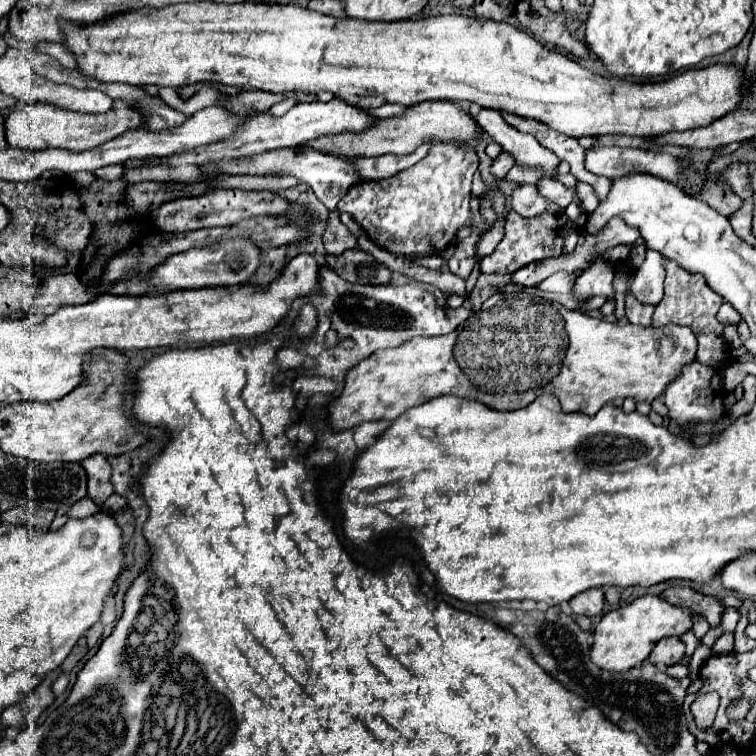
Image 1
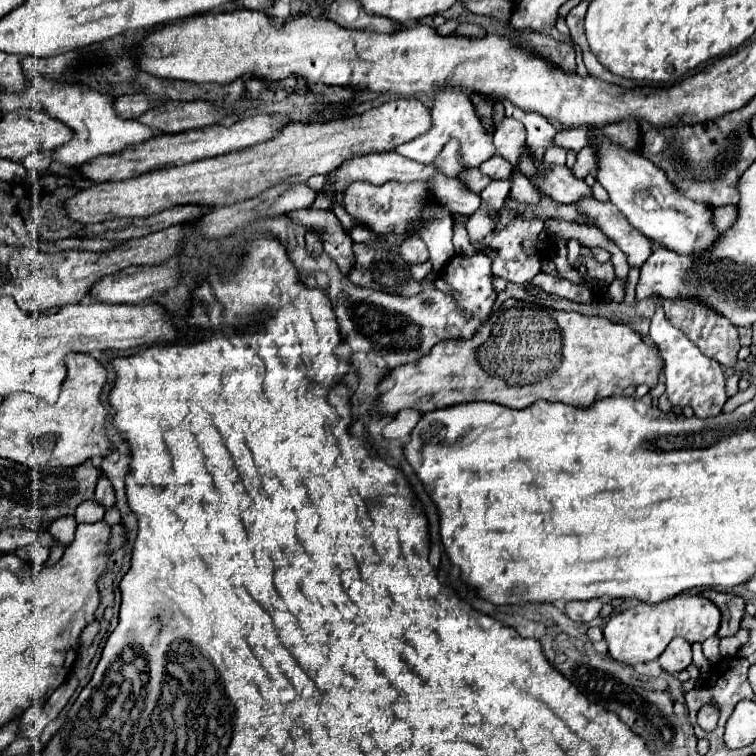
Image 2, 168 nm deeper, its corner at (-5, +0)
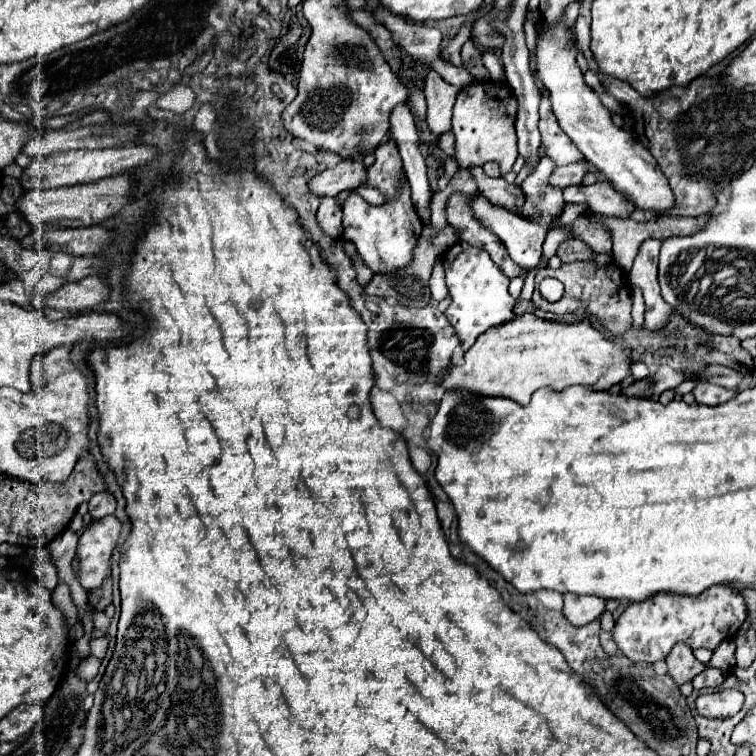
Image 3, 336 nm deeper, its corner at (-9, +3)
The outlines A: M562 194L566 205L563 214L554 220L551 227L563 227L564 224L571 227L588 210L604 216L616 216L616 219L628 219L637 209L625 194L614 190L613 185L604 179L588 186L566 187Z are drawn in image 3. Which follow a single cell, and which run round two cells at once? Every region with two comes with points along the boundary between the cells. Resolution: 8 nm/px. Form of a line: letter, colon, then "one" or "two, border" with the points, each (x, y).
A: two, border (566, 204), (568, 202), (584, 201), (589, 209)

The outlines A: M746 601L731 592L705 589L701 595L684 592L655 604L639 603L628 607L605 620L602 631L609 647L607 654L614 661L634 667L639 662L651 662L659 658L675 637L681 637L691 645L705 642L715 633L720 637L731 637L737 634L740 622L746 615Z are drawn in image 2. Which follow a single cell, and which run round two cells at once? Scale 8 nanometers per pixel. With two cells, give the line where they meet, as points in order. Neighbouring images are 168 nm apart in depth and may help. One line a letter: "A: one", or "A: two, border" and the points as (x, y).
A: two, border (701, 596), (709, 599), (721, 615), (716, 633)

